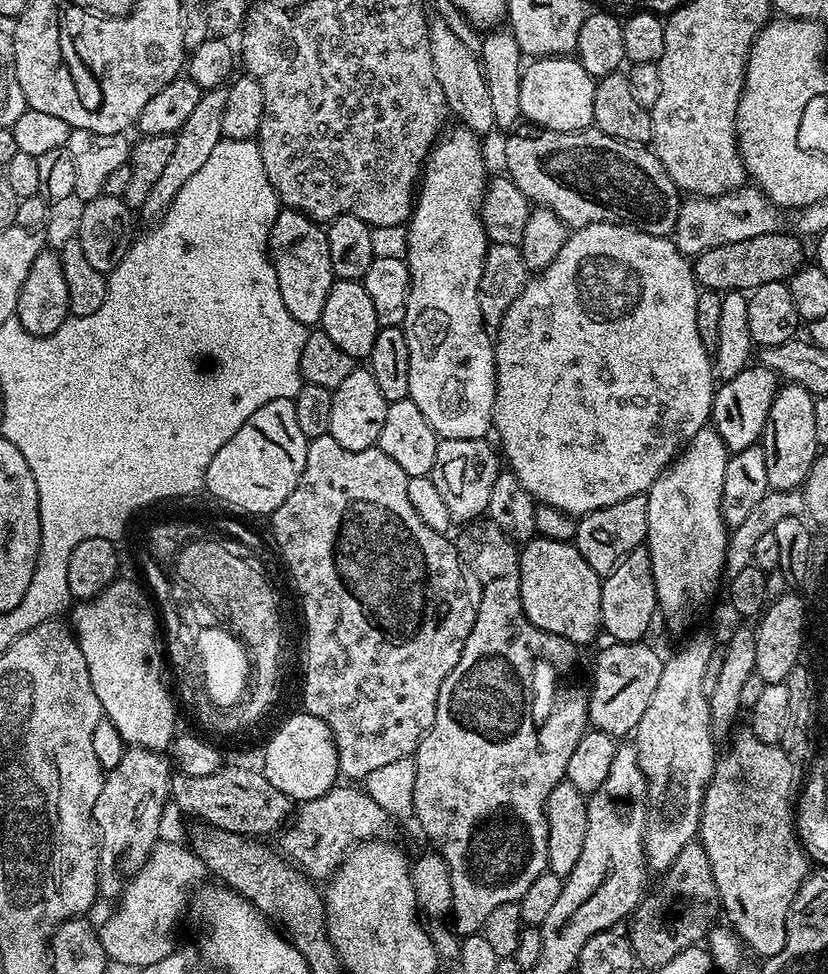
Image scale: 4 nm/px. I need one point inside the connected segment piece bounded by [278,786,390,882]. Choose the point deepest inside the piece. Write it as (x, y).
(320, 833)

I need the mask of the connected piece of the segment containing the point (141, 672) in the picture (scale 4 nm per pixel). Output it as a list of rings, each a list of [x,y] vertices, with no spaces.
[[[117,578],[92,600],[77,603],[75,608],[71,613],[73,616],[70,624],[75,631],[76,641],[80,644],[82,658],[86,658],[86,670],[90,670],[90,682],[94,686],[94,694],[98,694],[101,713],[107,720],[114,722],[114,726],[118,726],[118,734],[122,734],[125,745],[163,753],[178,735],[178,704],[170,688],[168,693],[168,688],[164,685],[166,648],[162,643],[162,628],[153,602],[151,604],[144,597],[143,590],[134,581]]]

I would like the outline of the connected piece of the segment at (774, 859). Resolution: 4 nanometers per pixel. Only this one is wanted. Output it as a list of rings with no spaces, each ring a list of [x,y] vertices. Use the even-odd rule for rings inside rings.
[[[750,730],[739,732],[727,741],[728,749],[719,753],[712,781],[704,795],[698,842],[710,858],[710,870],[714,870],[720,906],[723,915],[728,915],[727,923],[749,953],[757,952],[760,958],[767,958],[778,954],[778,950],[786,946],[788,915],[810,871],[810,860],[801,847],[794,823],[794,809],[802,787],[802,772],[800,774],[796,769],[792,761],[795,759],[781,745],[762,742],[762,738]]]

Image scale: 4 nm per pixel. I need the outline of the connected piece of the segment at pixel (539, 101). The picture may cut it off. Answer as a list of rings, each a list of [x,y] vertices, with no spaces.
[[[571,55],[541,56],[520,73],[520,115],[540,130],[582,132],[593,127],[596,80]]]

